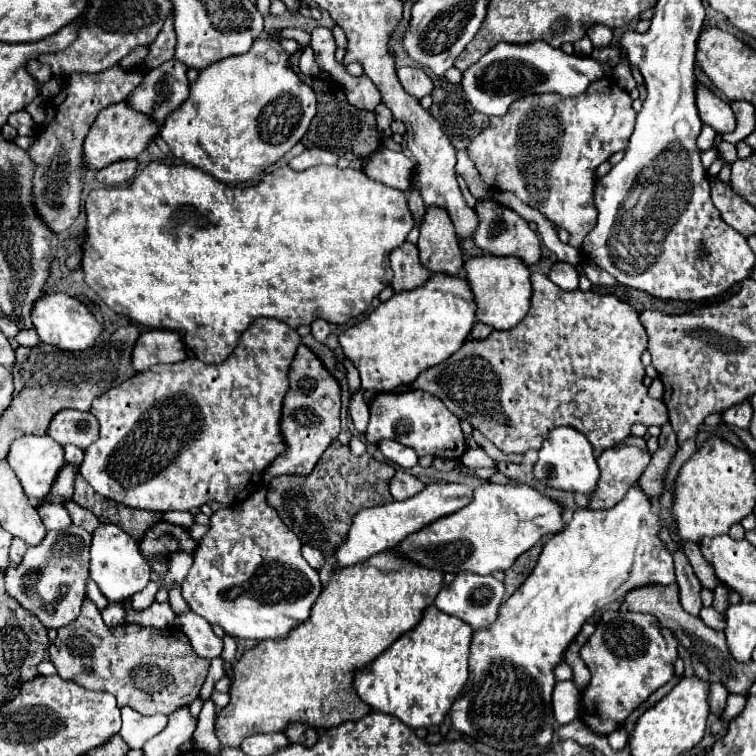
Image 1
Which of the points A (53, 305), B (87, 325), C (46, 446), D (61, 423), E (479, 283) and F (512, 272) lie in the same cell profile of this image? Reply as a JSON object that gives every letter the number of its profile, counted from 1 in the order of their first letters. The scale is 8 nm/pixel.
{"A":1,"B":1,"C":2,"D":3,"E":4,"F":4}

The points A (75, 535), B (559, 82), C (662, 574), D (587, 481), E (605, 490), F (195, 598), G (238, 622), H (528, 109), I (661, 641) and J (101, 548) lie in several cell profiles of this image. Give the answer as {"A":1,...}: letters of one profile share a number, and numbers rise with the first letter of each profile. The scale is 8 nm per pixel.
{"A":1,"B":2,"C":3,"D":4,"E":5,"F":6,"G":6,"H":7,"I":8,"J":9}

